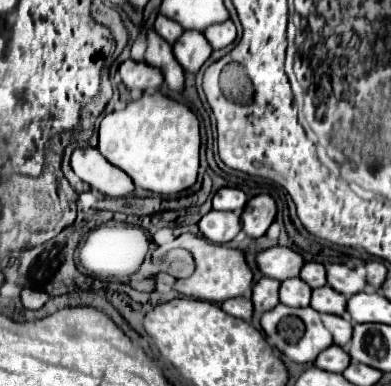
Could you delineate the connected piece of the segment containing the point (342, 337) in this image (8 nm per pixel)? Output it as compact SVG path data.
M323 314L323 322L327 326L327 330L331 330L333 340L337 346L345 348L351 342L351 334L353 334L353 324L343 318L343 316L331 316L331 314Z

